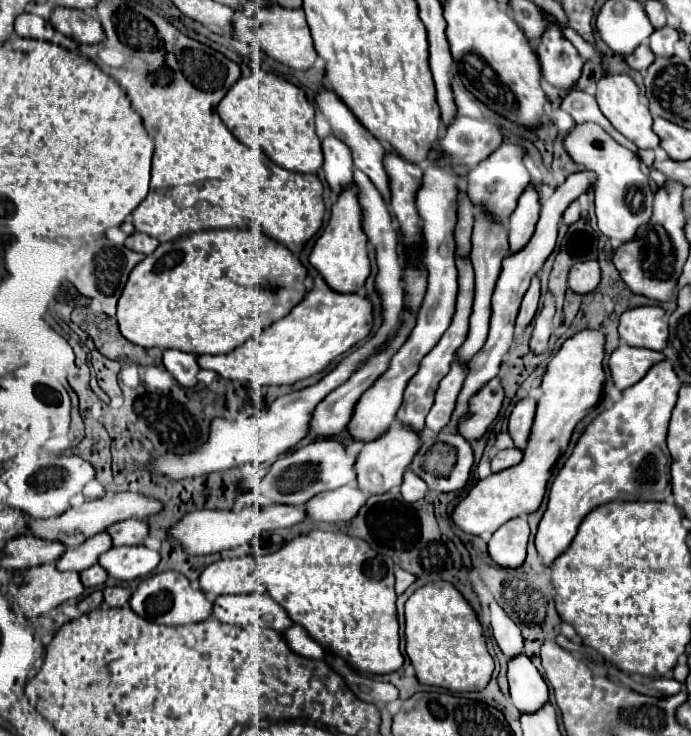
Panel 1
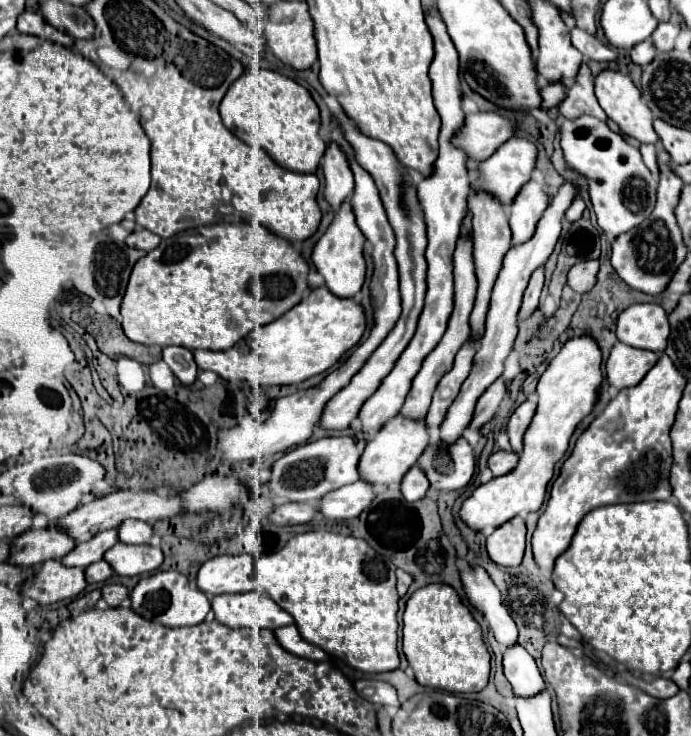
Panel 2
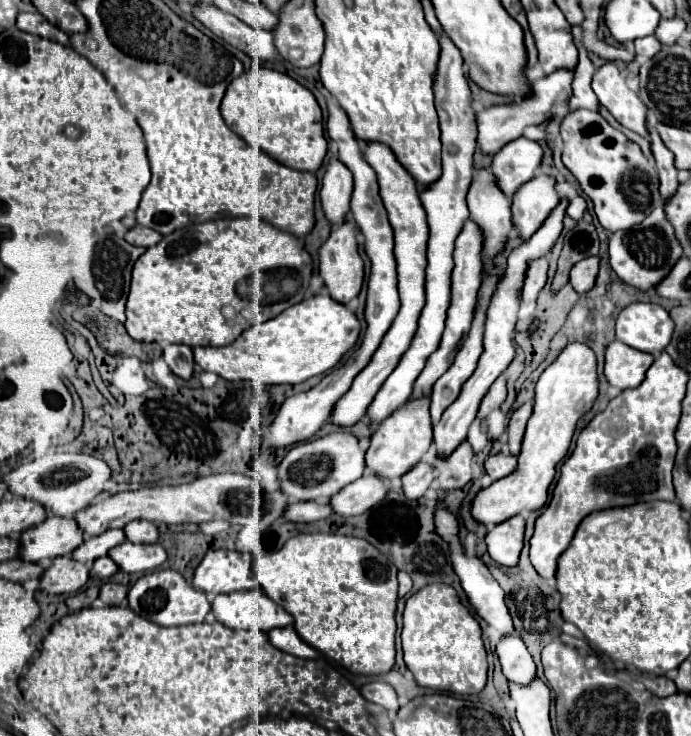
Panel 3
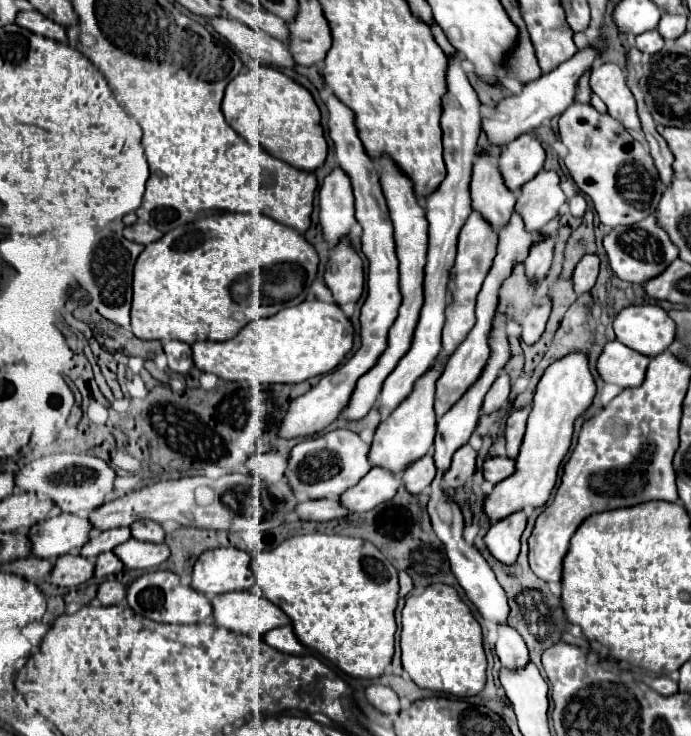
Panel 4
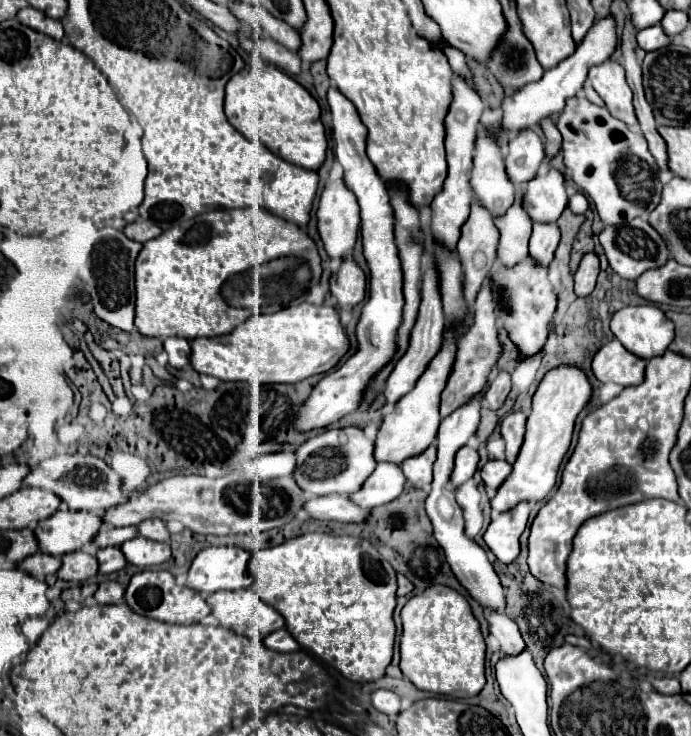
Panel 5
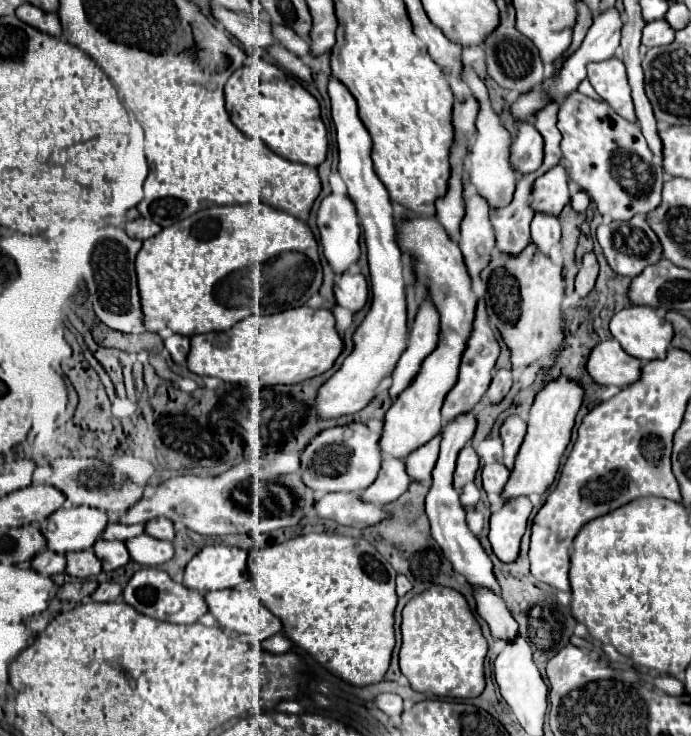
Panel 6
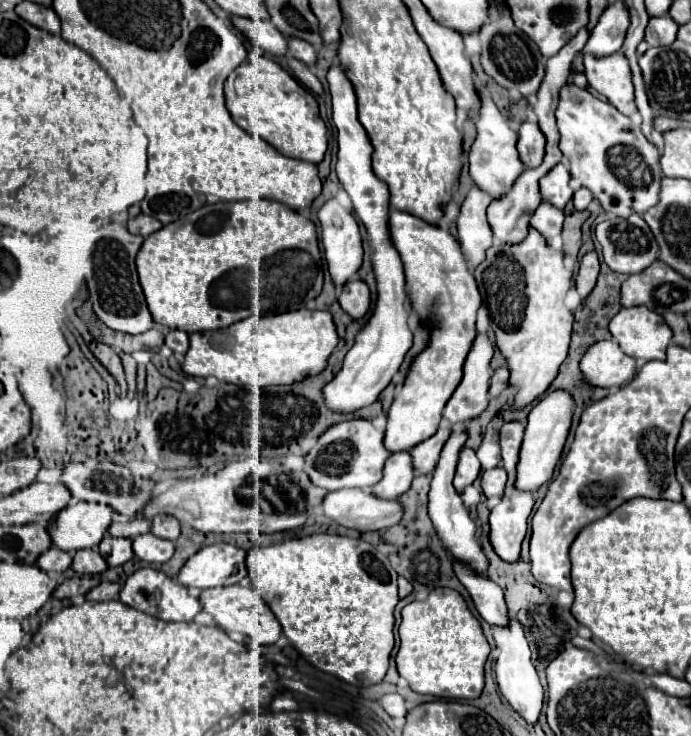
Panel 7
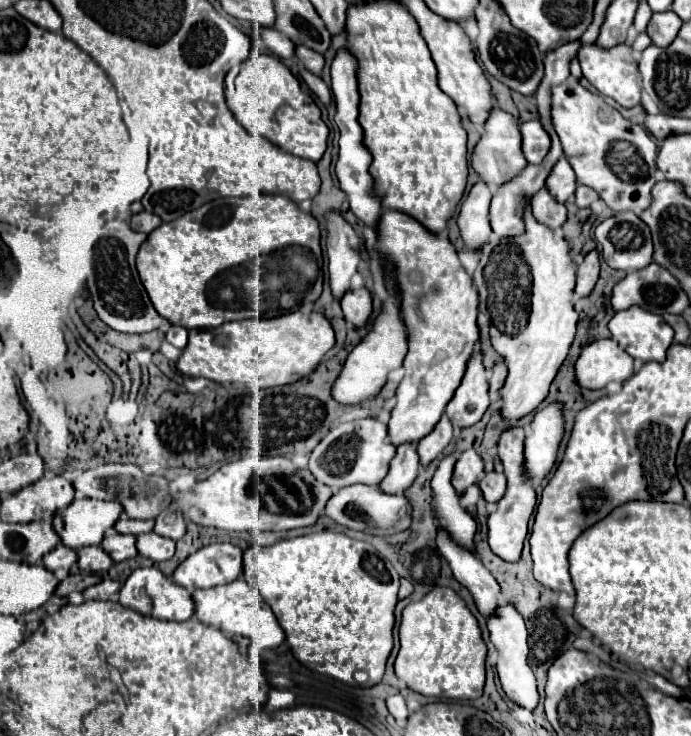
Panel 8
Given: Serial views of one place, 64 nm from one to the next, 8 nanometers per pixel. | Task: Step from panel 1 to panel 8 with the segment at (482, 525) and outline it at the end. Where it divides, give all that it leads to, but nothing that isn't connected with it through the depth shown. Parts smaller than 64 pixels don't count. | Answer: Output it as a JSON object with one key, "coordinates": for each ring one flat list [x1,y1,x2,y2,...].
{"coordinates":[[550,404,546,408,540,408,530,424,530,430,526,434,526,470,542,480,556,462,558,444,564,434,564,422,562,422,562,406]]}

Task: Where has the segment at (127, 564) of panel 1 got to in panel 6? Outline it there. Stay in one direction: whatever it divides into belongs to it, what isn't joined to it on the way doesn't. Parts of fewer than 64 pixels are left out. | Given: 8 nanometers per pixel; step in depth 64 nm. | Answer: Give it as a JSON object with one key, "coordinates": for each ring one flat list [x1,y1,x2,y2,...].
{"coordinates":[[146,534,134,540,128,540,126,546,128,546,130,558,142,566,160,566,174,556,172,542,164,542]]}

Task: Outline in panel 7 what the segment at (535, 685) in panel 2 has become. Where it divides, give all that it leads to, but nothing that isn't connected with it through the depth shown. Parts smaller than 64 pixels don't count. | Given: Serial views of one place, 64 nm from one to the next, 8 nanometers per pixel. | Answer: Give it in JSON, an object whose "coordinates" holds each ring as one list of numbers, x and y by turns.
{"coordinates":[[452,558,452,568,454,568,458,580,462,582,462,586,470,592,478,614,490,626,498,626,498,624,504,626,508,622,508,610,506,610,506,602,502,596,502,588,488,576,482,576,478,572,470,570,468,564,462,564,454,558]]}

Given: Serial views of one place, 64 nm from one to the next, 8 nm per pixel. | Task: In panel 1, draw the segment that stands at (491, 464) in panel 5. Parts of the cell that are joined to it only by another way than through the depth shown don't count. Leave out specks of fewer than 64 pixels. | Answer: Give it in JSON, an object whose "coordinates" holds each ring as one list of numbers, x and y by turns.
{"coordinates":[[518,448,500,450,492,458,492,472,502,472,502,470,506,470,510,466,516,466,520,460,522,460,522,452]]}

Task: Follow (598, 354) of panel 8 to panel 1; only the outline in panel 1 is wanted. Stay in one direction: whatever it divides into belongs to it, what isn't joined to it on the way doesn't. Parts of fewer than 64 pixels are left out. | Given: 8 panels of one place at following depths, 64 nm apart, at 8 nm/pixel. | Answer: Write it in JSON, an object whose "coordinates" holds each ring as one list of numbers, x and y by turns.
{"coordinates":[[620,344,610,356,608,370,614,380,614,386,618,390,626,390,626,388,634,386,638,380,642,380,646,376,646,372,662,360,664,360,662,352]]}

